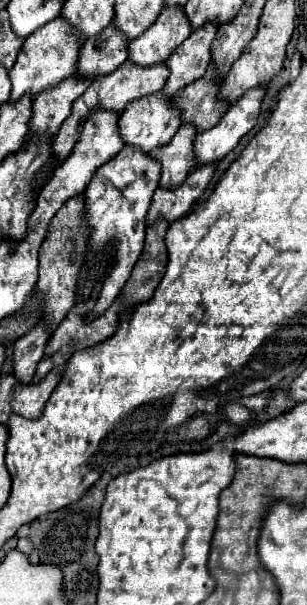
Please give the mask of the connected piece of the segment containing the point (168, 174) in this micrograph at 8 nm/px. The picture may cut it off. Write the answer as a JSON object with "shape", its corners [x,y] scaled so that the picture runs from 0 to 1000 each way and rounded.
{"shape":[[[590,207],[570,226],[518,243],[485,250],[492,263],[511,263],[524,269],[524,299],[518,309],[564,312],[603,299],[603,293],[622,283],[629,273],[629,230],[635,230],[635,210],[629,207]]]}

